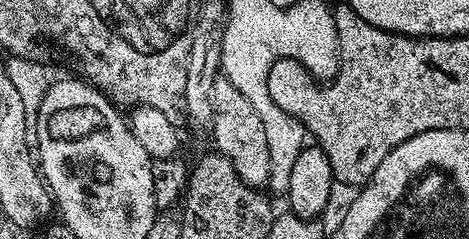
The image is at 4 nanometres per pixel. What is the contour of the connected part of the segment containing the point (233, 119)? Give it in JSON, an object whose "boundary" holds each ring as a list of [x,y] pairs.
{"boundary":[[[226,78],[214,81],[214,113],[210,128],[215,150],[225,155],[234,165],[238,177],[252,187],[263,188],[270,177],[270,145],[266,145],[266,129],[262,129],[262,117],[247,97],[242,97],[238,89]]]}

